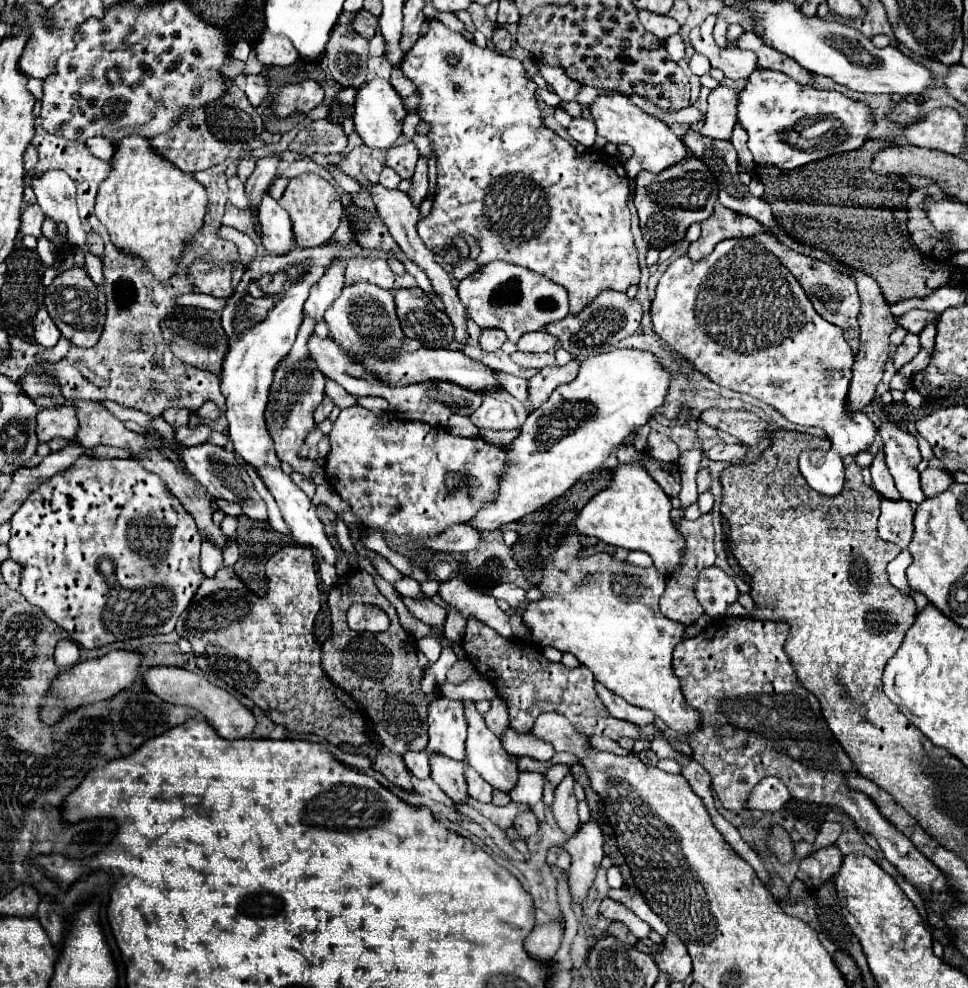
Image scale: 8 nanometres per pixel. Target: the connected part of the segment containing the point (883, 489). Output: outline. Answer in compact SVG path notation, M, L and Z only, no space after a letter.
M882 453L874 457L874 463L870 465L870 473L872 473L872 485L880 495L884 495L886 499L900 499L900 493L894 487L894 479L886 469L886 461Z

